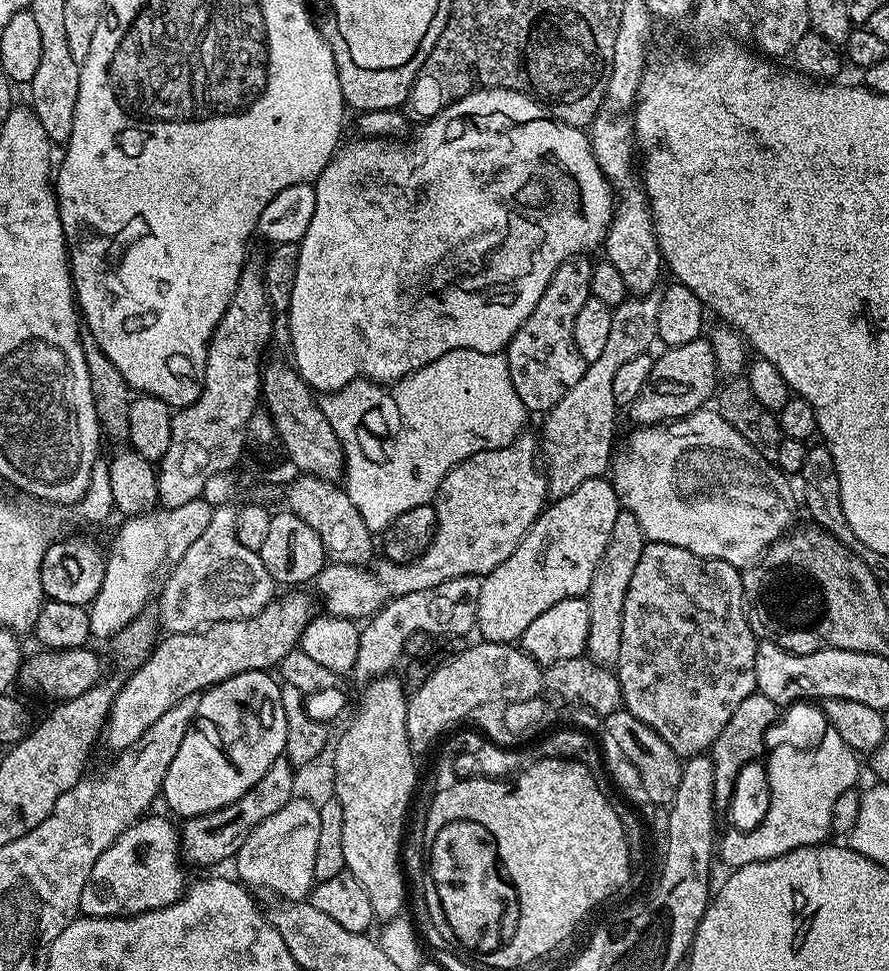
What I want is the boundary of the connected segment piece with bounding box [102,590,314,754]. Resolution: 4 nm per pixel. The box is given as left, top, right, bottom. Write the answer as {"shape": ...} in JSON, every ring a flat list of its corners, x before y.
{"shape":[[292,590,289,596,274,598,256,616,248,620,227,620,210,624,198,632,173,632,165,635,152,653,136,668,117,691,108,723,104,726,103,743,119,754,129,748,182,698,199,696,218,682,243,672,275,669,286,654,297,651,302,630,311,622,314,609,304,590]]}

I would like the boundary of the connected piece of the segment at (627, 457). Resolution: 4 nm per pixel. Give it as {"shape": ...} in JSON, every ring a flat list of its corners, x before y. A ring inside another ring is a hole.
{"shape":[[705,406,680,420,669,420,667,424,640,426,632,431,636,432,629,434,624,449,621,452,619,449,611,461,610,479,620,499,621,509,634,514,634,518,638,520,638,526,642,526,645,541,682,546,686,550,698,554,703,560,730,562,735,568,743,570,757,563,763,557,764,551,797,523,795,520,796,504,798,508,798,492,797,489,796,492,792,489,793,481,785,476,775,463,762,458,762,454,758,454,758,450,754,450,754,446,750,446,750,442,746,442,746,438,742,438,742,434,738,434,738,430,734,430,734,426,730,426,730,422,726,422,726,418,722,418,722,414,716,411,715,407]]}

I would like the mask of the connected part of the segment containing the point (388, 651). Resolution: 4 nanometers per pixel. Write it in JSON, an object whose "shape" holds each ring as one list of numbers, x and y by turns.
{"shape":[[463,576,442,582,442,586,430,586,430,590,414,590,414,594,397,596,388,601,360,628,358,662,354,662,352,667,354,676,364,680,363,682,371,682,391,673,395,669,392,667,401,663,400,655,412,632,429,632,432,636,440,636,439,638,467,637,467,632,476,628,480,582,479,576]]}

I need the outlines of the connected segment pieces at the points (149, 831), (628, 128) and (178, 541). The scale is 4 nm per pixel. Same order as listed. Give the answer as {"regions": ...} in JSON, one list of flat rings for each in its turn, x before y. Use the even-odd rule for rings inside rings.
{"regions":[[[145,815,134,821,94,862,86,886,82,886,80,912,86,916,137,916,165,908,184,894,186,879,180,834,171,819]],[[628,116,622,120,601,120,600,124,594,126,594,152,600,154,602,166,609,176,610,183,618,193,618,203,614,208,612,225,608,227,608,236,602,245,603,255,622,274,622,282,626,282,626,290,629,294,643,294,645,292,657,291,656,283,660,280,660,268,662,272,662,261,660,258,660,247,656,241,656,227,652,225,652,209,648,207,648,196,644,192,641,181,638,179,638,168,632,165,632,152,634,156,634,129,632,121]],[[201,498,186,502,186,506,161,507,143,516,129,516,123,521,124,525,112,540,112,549,106,552,102,586,88,608,93,637,117,636,135,616,147,609,144,607,151,596,153,599,161,577,175,568,182,554,186,554,186,550,190,550,190,546,194,546,194,541,202,535,202,530,210,526,212,509,213,505]]]}

